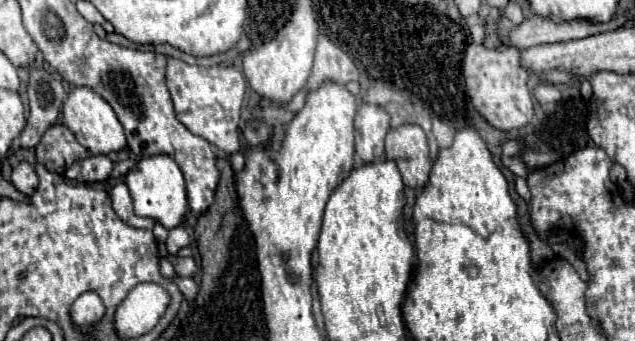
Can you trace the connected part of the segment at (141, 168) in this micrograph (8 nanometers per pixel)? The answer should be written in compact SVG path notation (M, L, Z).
M156 154L156 156L144 156L136 162L134 168L128 170L124 176L124 182L128 184L128 190L134 200L134 212L138 216L148 216L160 222L164 228L176 228L182 224L182 218L188 214L188 202L186 202L186 188L184 188L184 178L168 154Z

